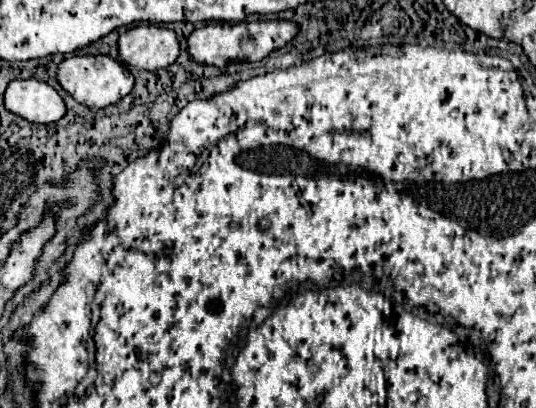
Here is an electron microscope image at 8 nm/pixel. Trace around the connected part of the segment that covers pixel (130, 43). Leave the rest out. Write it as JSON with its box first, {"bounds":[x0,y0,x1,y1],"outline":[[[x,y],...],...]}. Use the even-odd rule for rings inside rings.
{"bounds":[118,24,180,70],"outline":[[[154,24],[128,28],[118,40],[120,58],[138,70],[160,70],[180,54],[180,42],[174,30]]]}

